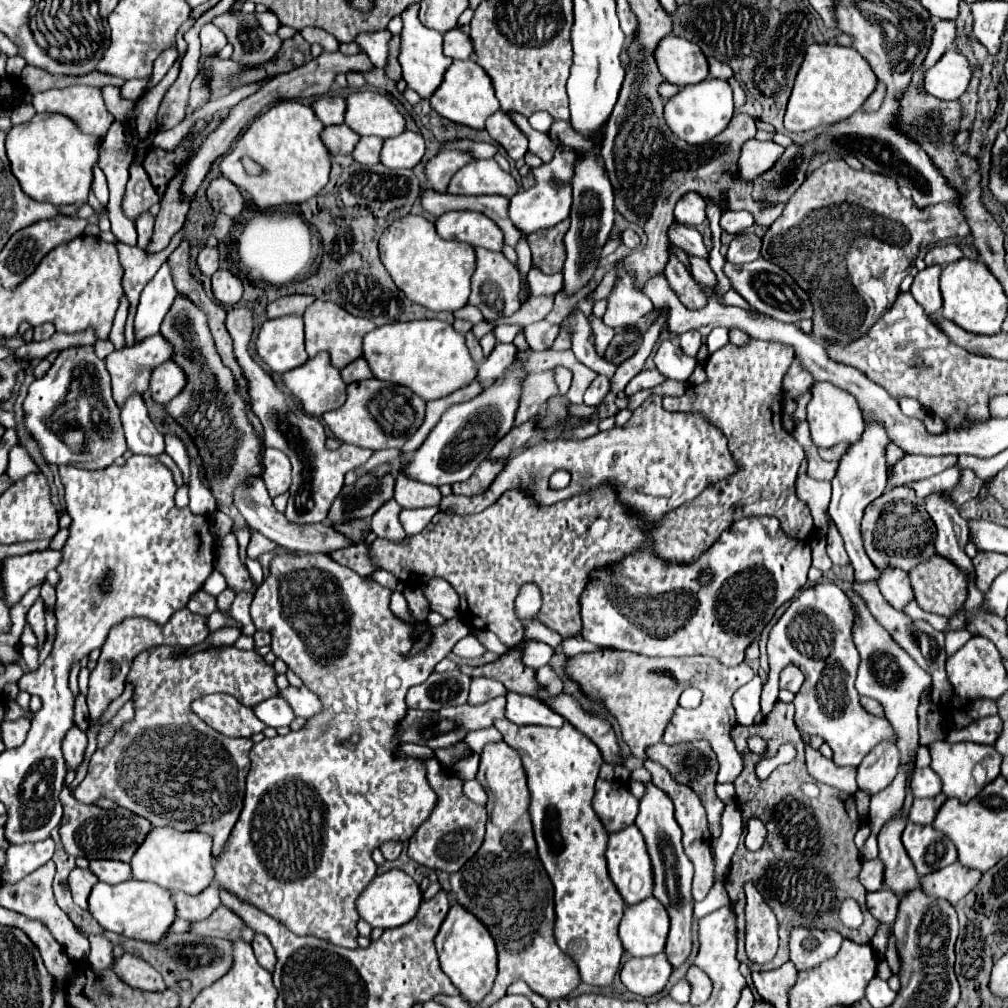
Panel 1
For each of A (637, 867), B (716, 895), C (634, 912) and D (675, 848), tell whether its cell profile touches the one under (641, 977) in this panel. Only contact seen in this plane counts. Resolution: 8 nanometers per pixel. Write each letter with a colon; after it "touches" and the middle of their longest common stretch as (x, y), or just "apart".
A: apart
B: apart
C: touches (655, 954)
D: touches (667, 959)

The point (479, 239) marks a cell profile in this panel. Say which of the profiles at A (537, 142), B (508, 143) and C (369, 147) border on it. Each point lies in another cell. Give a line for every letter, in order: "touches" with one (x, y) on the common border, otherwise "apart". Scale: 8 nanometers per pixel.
A: apart
B: apart
C: apart

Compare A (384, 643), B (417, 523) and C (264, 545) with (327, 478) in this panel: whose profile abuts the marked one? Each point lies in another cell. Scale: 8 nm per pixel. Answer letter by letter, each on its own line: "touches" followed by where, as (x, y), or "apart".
A: touches (302, 523)
B: apart
C: apart

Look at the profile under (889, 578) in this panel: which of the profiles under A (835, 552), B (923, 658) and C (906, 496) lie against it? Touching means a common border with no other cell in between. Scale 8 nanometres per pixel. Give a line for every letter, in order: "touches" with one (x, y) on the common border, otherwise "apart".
A: apart
B: touches (886, 599)
C: touches (895, 567)

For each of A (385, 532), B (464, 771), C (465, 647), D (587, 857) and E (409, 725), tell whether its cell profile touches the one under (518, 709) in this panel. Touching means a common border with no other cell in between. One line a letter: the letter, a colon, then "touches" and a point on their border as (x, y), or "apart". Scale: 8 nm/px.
A: apart
B: apart
C: apart
D: touches (534, 724)
E: touches (505, 706)

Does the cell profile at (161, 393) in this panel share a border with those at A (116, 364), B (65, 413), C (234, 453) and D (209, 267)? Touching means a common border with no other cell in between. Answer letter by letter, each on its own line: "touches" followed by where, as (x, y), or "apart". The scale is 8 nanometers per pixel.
A: touches (153, 371)
B: apart
C: touches (185, 377)
D: apart

